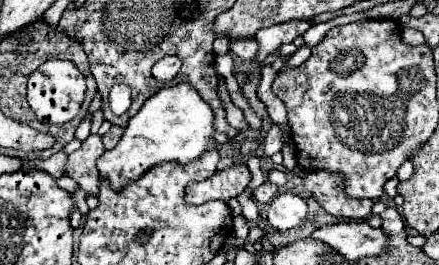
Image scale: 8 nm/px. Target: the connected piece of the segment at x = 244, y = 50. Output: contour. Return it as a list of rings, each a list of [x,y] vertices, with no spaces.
[[[237,39],[231,43],[231,51],[239,57],[239,59],[245,59],[245,61],[251,61],[255,59],[257,55],[257,39]]]

